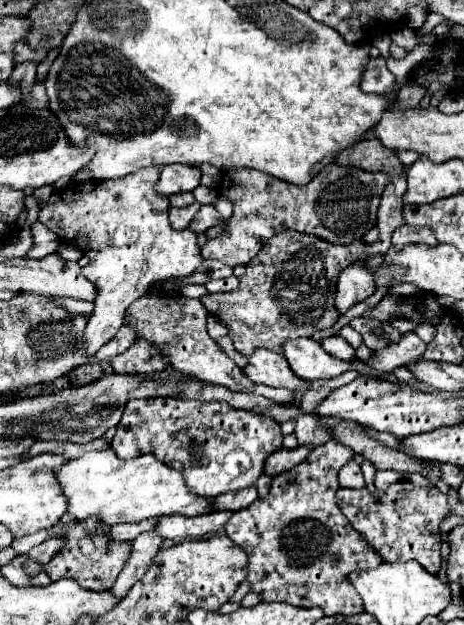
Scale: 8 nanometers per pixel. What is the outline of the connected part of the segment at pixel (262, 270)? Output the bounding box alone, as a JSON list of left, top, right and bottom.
[200,232,364,356]

